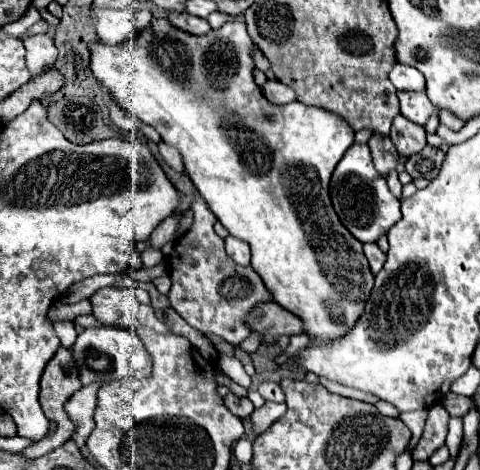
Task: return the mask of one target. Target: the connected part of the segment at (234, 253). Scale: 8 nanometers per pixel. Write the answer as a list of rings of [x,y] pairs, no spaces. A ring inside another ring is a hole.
[[[232,235],[226,237],[226,253],[228,253],[238,265],[242,265],[242,267],[248,267],[248,265],[250,265],[250,247],[248,247],[244,241],[240,241],[240,239],[232,237]]]

